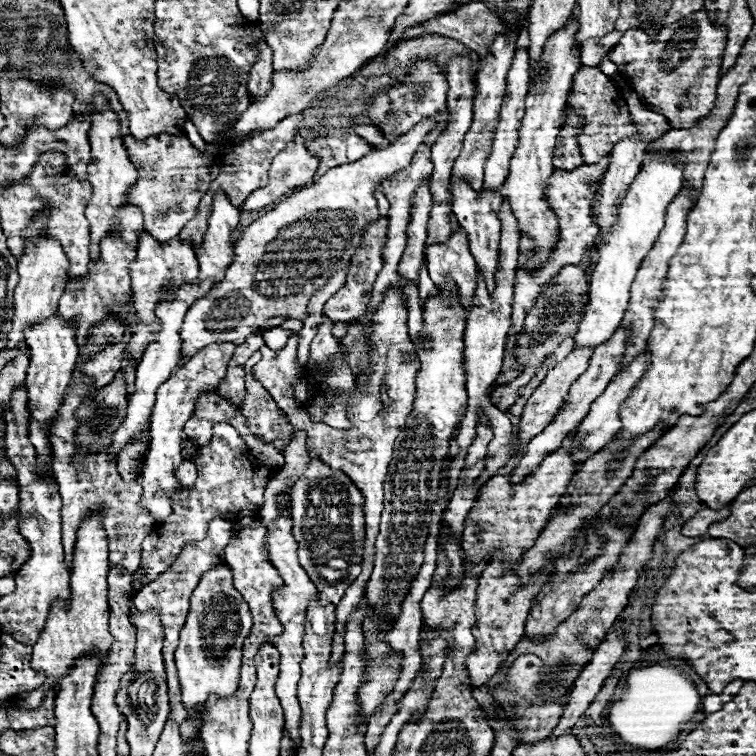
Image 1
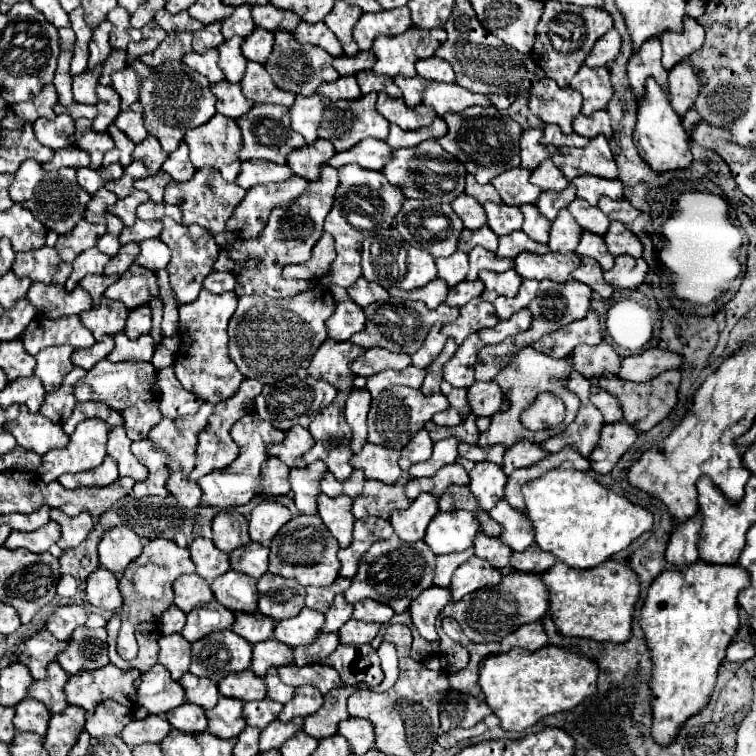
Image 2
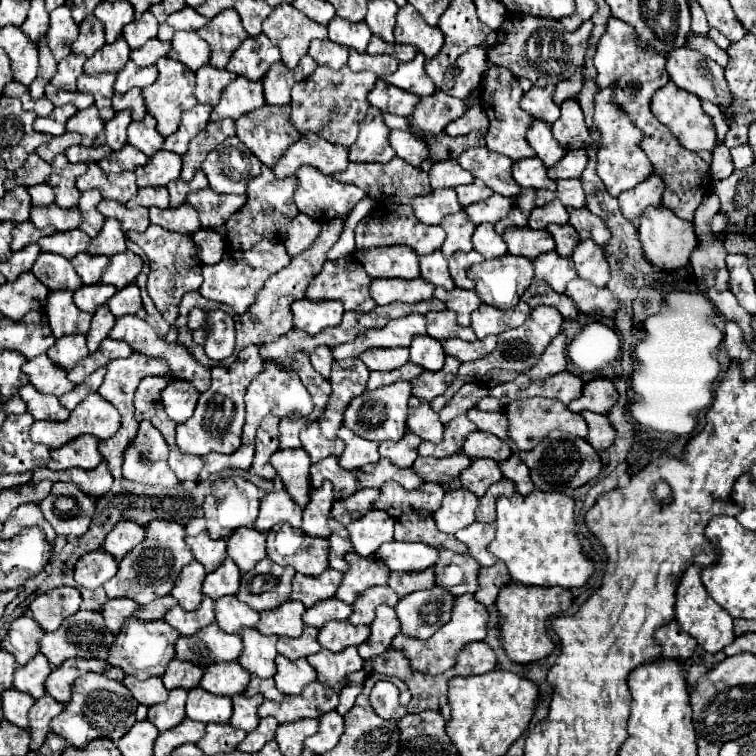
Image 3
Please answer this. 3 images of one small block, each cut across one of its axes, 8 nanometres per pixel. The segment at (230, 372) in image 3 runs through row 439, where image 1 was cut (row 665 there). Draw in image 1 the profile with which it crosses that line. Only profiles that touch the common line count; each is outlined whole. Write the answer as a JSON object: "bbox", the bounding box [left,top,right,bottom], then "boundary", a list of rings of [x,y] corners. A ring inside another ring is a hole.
{"bbox":[176,564,252,744],"boundary":[[[222,564],[212,568],[208,574],[202,576],[190,598],[190,612],[186,618],[186,626],[182,628],[180,634],[180,646],[176,650],[182,704],[186,708],[196,710],[194,716],[188,716],[180,726],[180,736],[184,744],[190,744],[200,736],[208,698],[212,694],[224,698],[236,692],[242,664],[242,648],[250,630],[252,618],[248,612],[248,604],[242,600],[240,592],[236,592],[236,588],[232,586],[230,566]]]}

